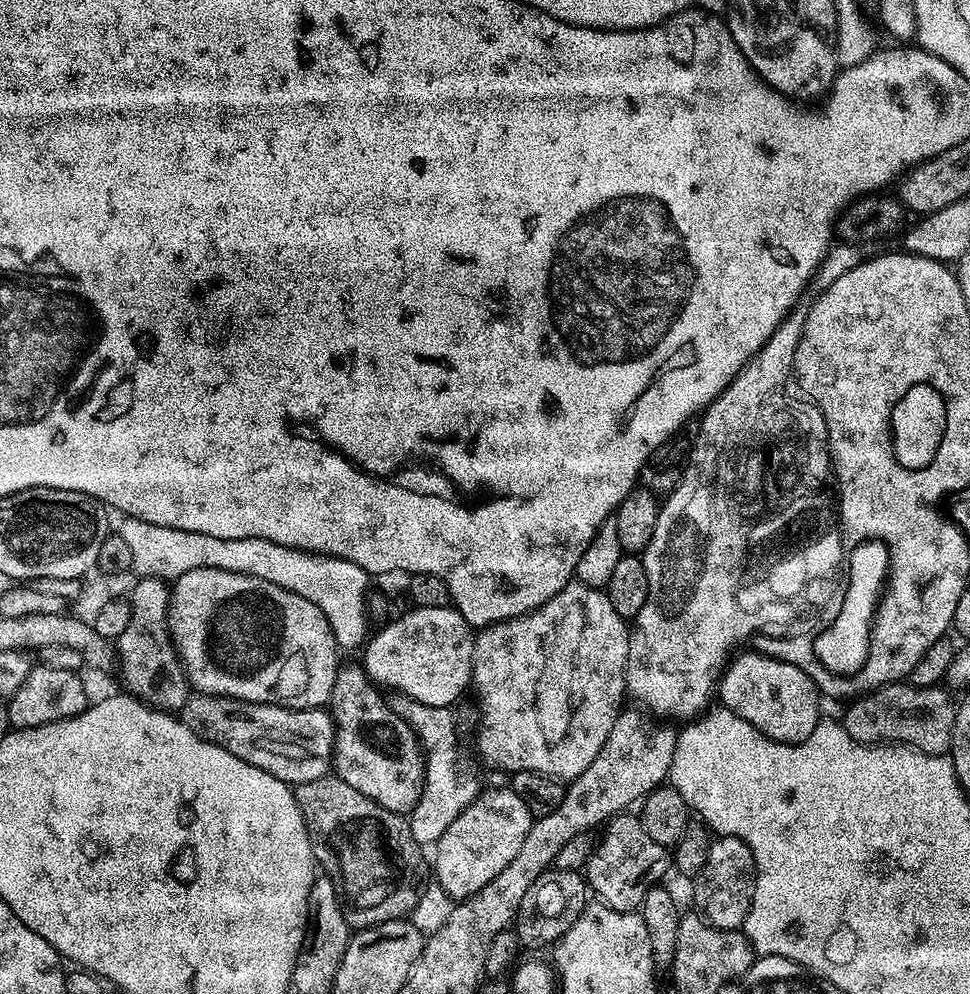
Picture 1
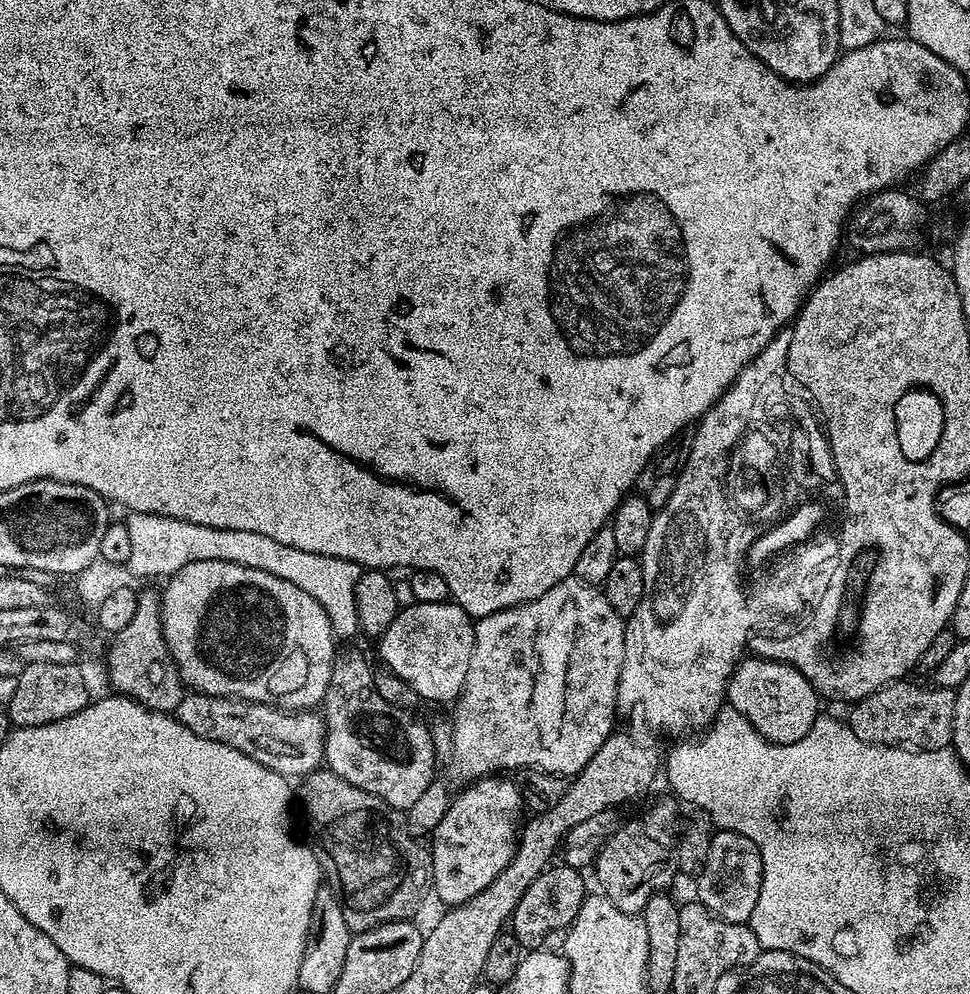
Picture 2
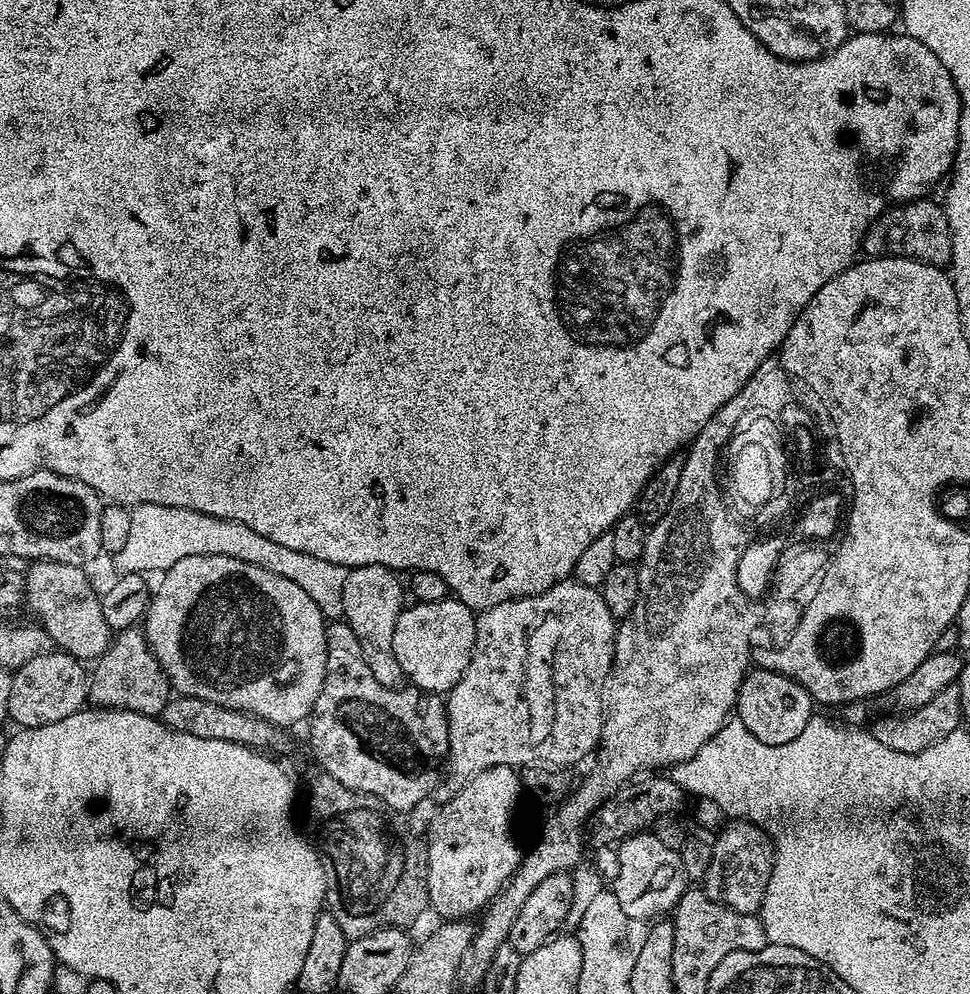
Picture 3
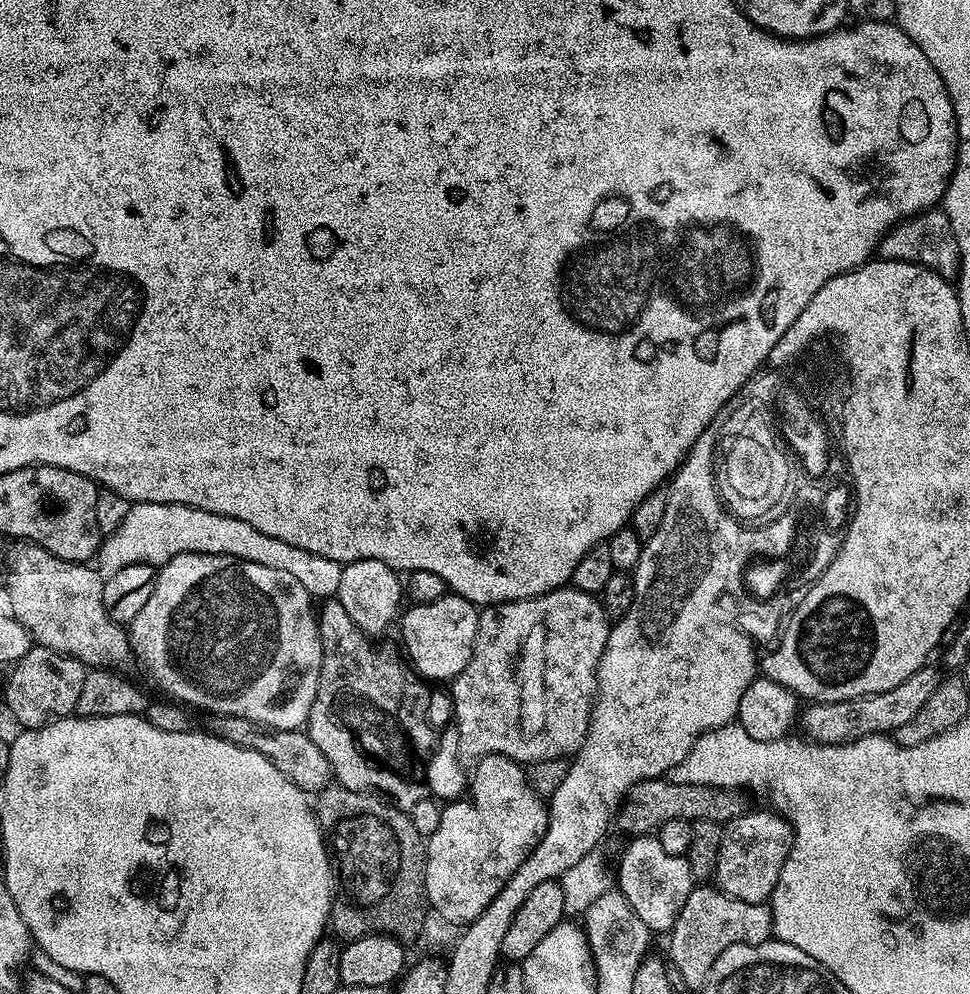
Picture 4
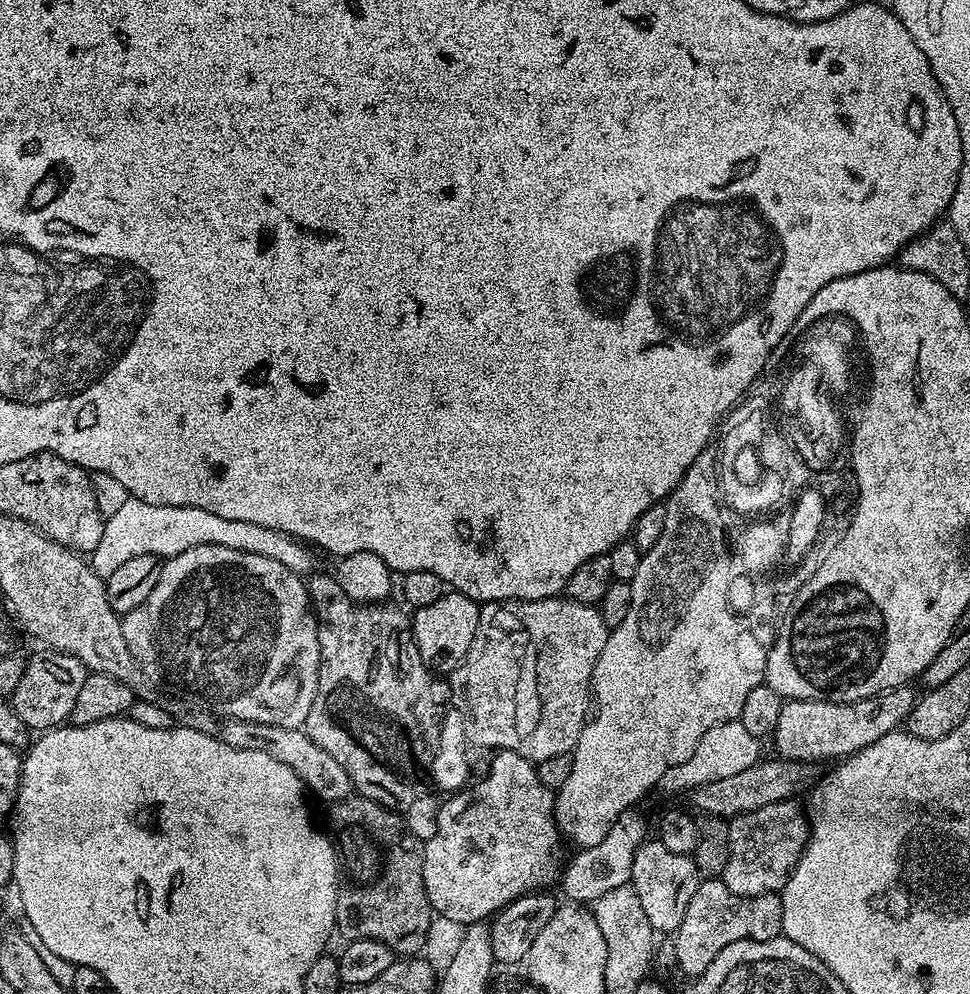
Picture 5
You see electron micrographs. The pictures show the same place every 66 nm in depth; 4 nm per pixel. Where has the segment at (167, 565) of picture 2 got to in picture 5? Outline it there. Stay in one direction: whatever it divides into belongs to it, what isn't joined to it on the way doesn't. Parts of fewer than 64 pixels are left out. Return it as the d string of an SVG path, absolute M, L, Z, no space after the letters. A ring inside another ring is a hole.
M129 499L116 511L106 517L102 538L90 554L90 565L100 577L106 578L119 570L130 558L150 554L167 558L177 556L194 546L226 546L230 550L242 550L246 554L260 554L272 558L286 570L305 574L312 568L312 556L301 541L254 522L234 522L234 518L218 518L210 510L187 508L186 506L154 506L141 500Z

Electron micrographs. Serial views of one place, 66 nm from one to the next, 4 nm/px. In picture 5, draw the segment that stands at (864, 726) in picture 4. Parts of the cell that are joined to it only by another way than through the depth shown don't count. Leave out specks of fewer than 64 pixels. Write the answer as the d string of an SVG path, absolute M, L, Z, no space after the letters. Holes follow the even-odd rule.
M905 686L845 704L829 700L784 700L774 733L776 748L780 751L777 753L783 759L801 762L836 762L847 758L861 752L867 744L878 742L878 738L886 738L886 734L897 731L907 721L917 699L918 692L912 686Z

